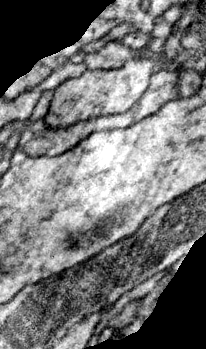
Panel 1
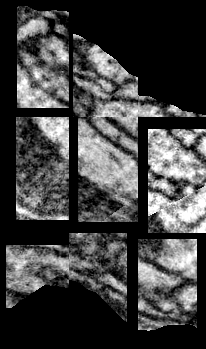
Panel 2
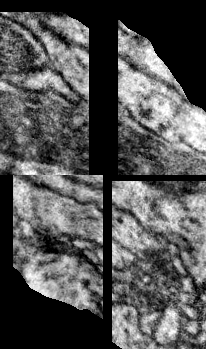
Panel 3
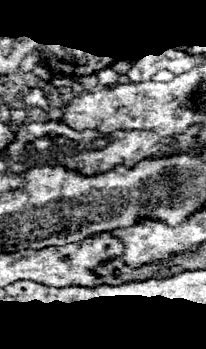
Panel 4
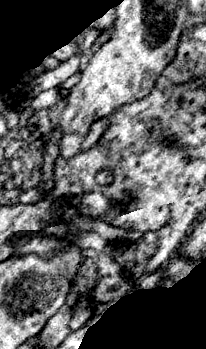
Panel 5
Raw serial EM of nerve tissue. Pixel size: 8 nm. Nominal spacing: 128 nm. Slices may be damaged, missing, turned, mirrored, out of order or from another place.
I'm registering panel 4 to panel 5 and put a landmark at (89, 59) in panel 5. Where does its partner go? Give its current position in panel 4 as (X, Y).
(158, 73)

